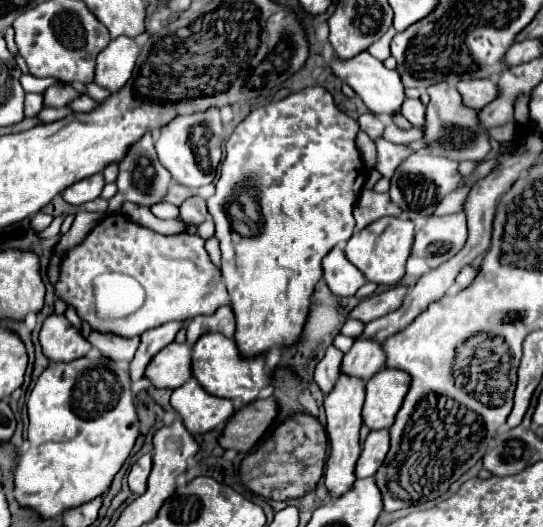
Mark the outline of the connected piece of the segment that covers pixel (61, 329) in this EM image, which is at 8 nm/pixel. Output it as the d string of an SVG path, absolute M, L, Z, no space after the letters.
M52 313L40 331L40 345L44 355L50 359L50 363L56 361L74 361L78 357L84 357L92 345L82 335L80 329L72 327L66 319L66 315Z

